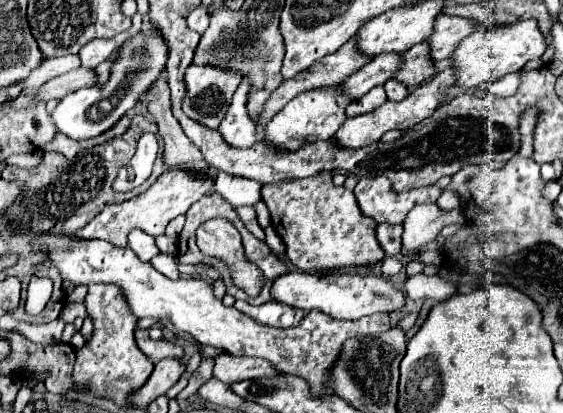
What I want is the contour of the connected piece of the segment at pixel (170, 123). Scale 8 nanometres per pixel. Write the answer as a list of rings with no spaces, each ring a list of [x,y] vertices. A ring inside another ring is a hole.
[[[164,74],[158,78],[158,82],[150,88],[150,92],[158,94],[158,100],[152,102],[150,114],[154,116],[158,124],[158,134],[164,140],[164,166],[166,168],[182,168],[192,174],[210,176],[210,166],[204,162],[204,156],[196,148],[194,142],[180,130],[180,124],[172,116],[172,102],[170,102],[170,88],[164,78]]]

